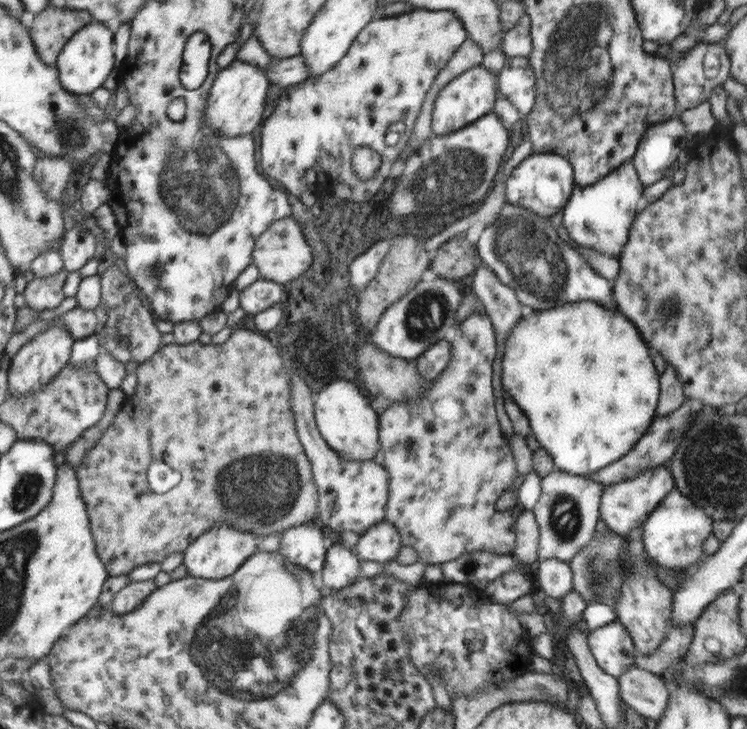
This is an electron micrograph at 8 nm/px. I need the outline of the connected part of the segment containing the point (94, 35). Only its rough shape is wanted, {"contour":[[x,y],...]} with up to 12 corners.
{"contour":[[94,21],[56,64],[76,95],[99,90],[116,66],[116,32]]}

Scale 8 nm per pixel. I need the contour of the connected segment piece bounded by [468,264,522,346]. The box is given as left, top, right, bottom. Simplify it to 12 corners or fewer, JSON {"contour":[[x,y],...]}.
{"contour":[[482,264],[468,288],[492,324],[496,344],[519,321],[513,289]]}

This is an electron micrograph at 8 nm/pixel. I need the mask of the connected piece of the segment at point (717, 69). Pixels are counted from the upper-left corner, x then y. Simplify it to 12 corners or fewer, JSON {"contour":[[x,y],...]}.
{"contour":[[697,43],[671,64],[678,111],[730,76],[723,44]]}

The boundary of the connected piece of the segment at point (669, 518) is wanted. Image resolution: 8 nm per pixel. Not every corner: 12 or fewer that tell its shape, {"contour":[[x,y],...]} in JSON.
{"contour":[[673,488],[644,522],[657,566],[695,567],[713,521]]}

